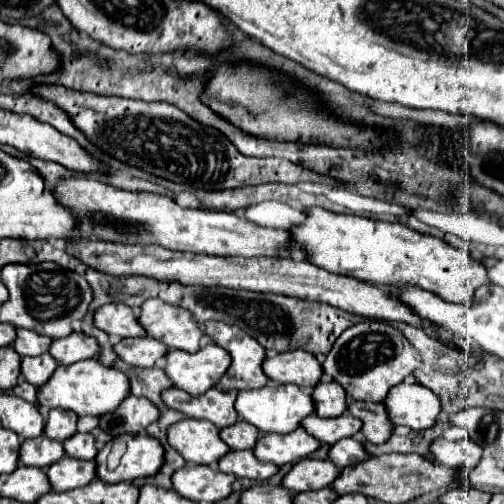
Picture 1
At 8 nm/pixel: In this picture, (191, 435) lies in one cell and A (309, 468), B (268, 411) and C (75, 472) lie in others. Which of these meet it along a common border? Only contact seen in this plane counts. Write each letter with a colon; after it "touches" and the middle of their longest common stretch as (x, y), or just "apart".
A: apart
B: apart
C: apart

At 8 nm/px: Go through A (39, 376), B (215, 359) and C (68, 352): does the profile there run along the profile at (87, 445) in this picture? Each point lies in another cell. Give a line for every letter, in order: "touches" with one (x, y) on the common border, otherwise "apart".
A: apart
B: apart
C: apart

